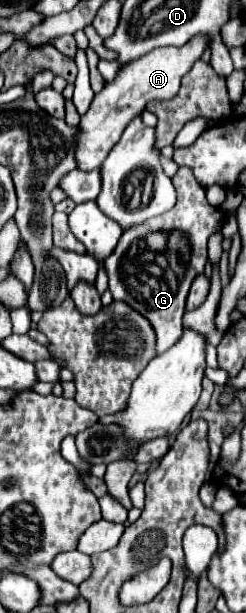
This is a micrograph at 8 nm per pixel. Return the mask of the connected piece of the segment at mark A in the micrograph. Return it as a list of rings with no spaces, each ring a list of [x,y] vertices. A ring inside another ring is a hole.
[[[195,36],[181,48],[175,48],[175,46],[155,48],[143,58],[127,64],[113,82],[109,82],[101,92],[97,92],[91,102],[91,108],[87,110],[85,116],[81,116],[81,122],[79,122],[77,168],[97,170],[99,164],[103,164],[103,160],[107,158],[109,150],[121,138],[127,124],[135,116],[139,116],[149,102],[171,100],[179,92],[181,78],[191,70],[191,66],[195,64],[195,60],[199,60],[205,48],[207,48],[205,36]]]

